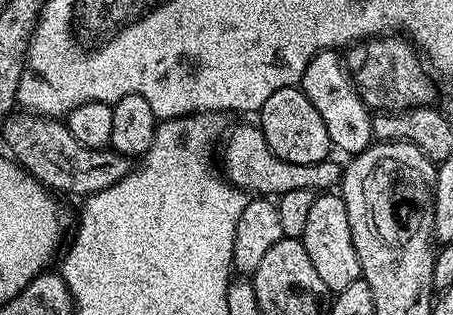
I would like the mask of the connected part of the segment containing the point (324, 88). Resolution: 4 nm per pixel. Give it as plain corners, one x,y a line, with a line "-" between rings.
334,50
320,52
318,57
310,62
310,66
304,68
300,88
307,94
308,100
312,100
312,108
320,112
320,120
324,120
324,128
328,128
328,136
335,147
342,146
346,156
353,156
366,150
368,140
374,138
372,121
368,120
368,107
350,79
350,72
346,69
341,53

